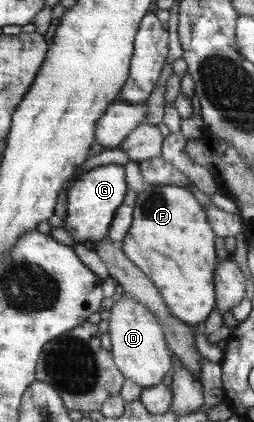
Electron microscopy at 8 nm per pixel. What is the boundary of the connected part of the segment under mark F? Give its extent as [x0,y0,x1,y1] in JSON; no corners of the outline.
[122,185,215,326]

